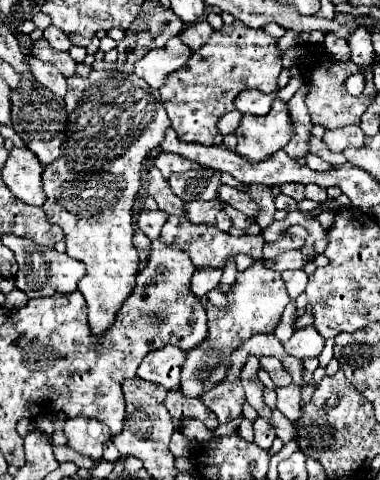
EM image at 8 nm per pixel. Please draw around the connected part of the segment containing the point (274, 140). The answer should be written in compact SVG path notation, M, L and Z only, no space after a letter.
M284 102L272 104L266 116L244 114L236 128L236 152L246 160L266 160L290 140L290 116Z

